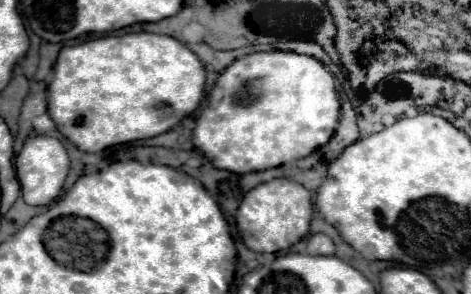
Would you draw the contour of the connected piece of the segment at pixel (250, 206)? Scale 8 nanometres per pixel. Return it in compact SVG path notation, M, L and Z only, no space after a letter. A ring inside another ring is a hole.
M273 179L257 185L243 197L235 221L243 243L251 251L279 253L287 251L291 245L299 243L307 235L311 217L313 217L311 193L291 179Z

